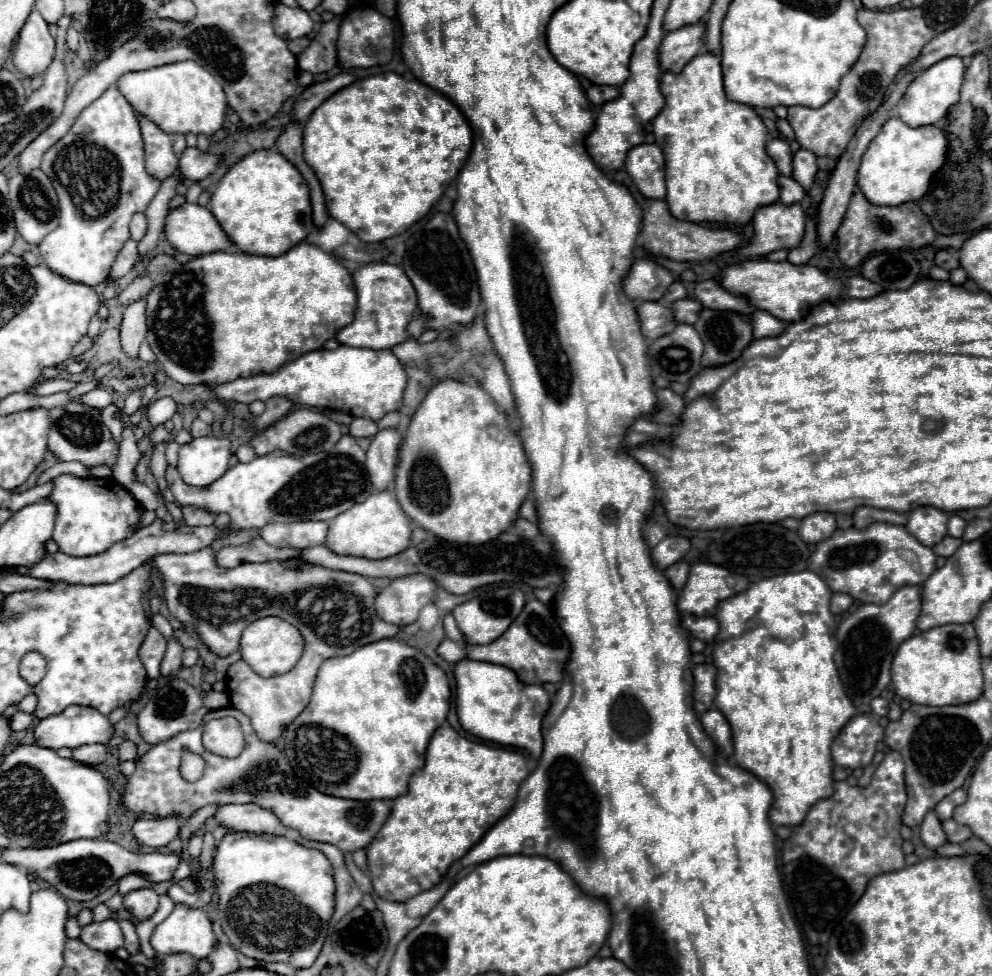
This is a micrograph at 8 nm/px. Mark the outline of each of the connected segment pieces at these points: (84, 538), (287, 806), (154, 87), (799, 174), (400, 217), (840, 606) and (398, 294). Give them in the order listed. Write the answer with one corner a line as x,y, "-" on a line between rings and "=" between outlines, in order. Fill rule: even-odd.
57,476
55,488
49,500
57,504
57,520
53,540
59,550
69,556
97,556
113,544
129,538
143,516
143,508
129,490
117,484
113,478
75,478
=
221,708
211,710
205,720
213,718
225,718
233,716
239,720
243,734
247,736
247,746
239,754
239,758
229,760
217,754
211,754
201,744
201,728
187,730
177,734
175,738
154,745
146,754
136,761
135,774
127,780
125,792
123,792
123,806
143,814
149,812
153,816
165,818
173,814
191,814
207,804
259,804
263,808
273,810
279,820
287,826
297,830
307,840
317,842
329,842
343,852
355,852
359,848
367,848
373,840
373,836
381,830
385,820
391,812
389,800
345,800
335,798
317,792
307,782
299,780
287,758
285,752
277,750
275,744
261,742
255,734
255,730
249,724
249,718
241,714
235,708
-
189,748
191,752
197,752
205,760
205,774
197,782
187,782
179,774
181,764
181,750
=
187,60
143,72
127,72
119,78
117,88
139,114
153,120
163,132
213,136
223,126
227,106
225,92
215,76
197,62
=
799,148
793,156
793,178
805,190
809,190
815,174
817,174
817,156
805,148
=
385,72
385,74
375,74
375,76
367,76
363,80
353,82
351,86
343,88
341,92
333,94
329,100
325,100
305,122
305,132
303,132
303,150
305,150
305,162
315,170
321,188
325,192
325,206
331,218
339,220
341,224
345,224
351,232
355,232
363,242
381,242
385,238
403,234
411,224
419,222
421,218
427,216
427,212
439,202
439,198
443,196
445,188
451,184
451,180
457,178
459,170
463,168
469,150
471,150
471,128
465,120
465,116
461,114
461,110
445,96
441,96
439,92
433,92
433,88
421,84
419,80
405,80
403,76
395,74
395,72
=
833,594
833,598
831,598
831,612
833,612
833,614
843,614
843,612
851,606
851,602
853,602
851,596
=
373,262
357,268
353,272
353,280
357,288
355,320
347,328
341,328
335,334
335,340
345,346
371,348
371,350
389,350
409,340
407,324
411,322
417,310
417,294
405,272
393,264

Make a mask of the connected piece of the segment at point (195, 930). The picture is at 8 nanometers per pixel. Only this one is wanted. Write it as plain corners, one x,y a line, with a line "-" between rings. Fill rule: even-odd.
175,904
173,912
153,930
151,946
159,956
187,952
195,958
207,958
215,946
213,922
203,908

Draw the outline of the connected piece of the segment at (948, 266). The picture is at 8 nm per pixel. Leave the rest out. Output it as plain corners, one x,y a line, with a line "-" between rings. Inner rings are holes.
939,250
937,256
935,256
935,264
945,268
947,272
951,272
951,270
955,270
959,266
959,256
953,250

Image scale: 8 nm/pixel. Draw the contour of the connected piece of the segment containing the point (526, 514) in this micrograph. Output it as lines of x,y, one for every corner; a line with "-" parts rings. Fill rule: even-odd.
527,498
527,500
521,504
521,508
519,508
519,516
525,518
525,520
531,520
531,522
537,520
537,510
535,510
535,502
533,502
533,498

